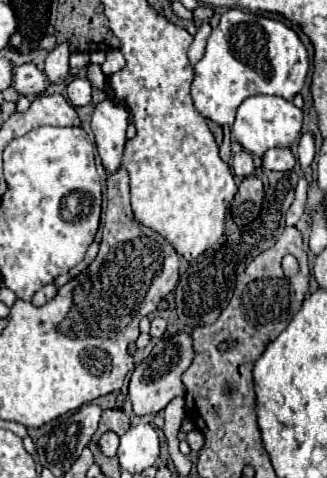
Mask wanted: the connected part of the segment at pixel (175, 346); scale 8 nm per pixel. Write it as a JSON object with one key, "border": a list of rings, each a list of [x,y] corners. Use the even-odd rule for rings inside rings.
{"border":[[[176,334],[166,340],[158,340],[150,352],[150,356],[134,368],[130,386],[128,386],[128,400],[134,406],[136,416],[146,414],[158,414],[172,398],[184,396],[184,384],[182,384],[182,372],[192,364],[192,340],[188,334]]]}

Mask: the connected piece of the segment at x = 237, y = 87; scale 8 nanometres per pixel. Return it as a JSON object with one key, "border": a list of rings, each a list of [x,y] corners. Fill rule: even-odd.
{"border":[[[230,8],[212,30],[206,54],[194,66],[190,94],[196,110],[204,118],[210,118],[220,126],[230,126],[238,106],[248,96],[274,94],[292,100],[302,90],[306,74],[308,52],[292,28],[266,16]]]}

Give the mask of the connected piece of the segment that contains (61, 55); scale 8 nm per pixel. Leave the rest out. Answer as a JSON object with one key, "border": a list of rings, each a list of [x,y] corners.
{"border":[[[60,44],[52,52],[48,52],[46,68],[44,68],[44,76],[48,78],[48,82],[60,84],[68,76],[68,68],[70,68],[68,58],[70,58],[68,44]]]}

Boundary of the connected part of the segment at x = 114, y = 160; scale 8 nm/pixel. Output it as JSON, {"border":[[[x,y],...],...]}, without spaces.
{"border":[[[104,100],[96,106],[92,114],[92,132],[96,138],[98,156],[106,172],[116,172],[120,168],[122,150],[126,142],[128,110],[114,100]]]}

